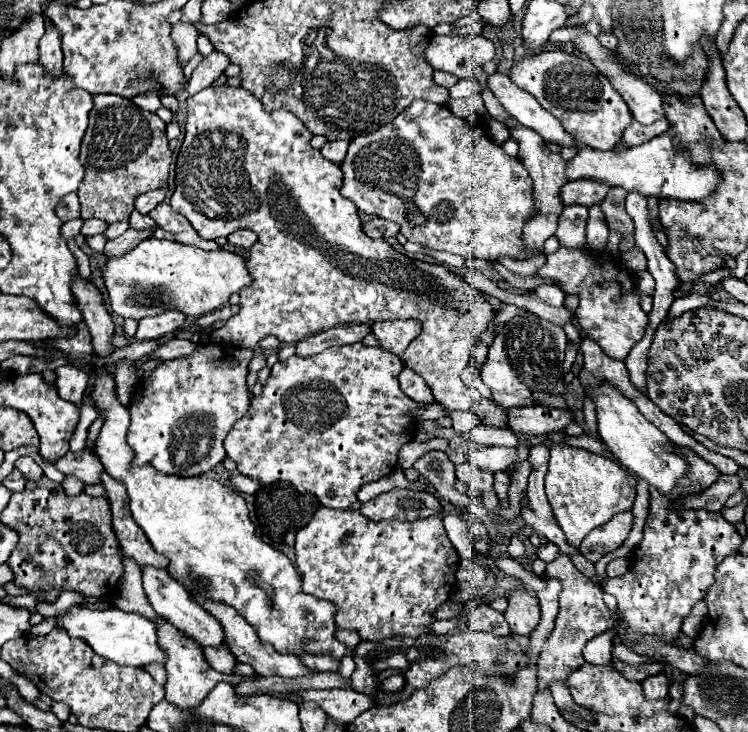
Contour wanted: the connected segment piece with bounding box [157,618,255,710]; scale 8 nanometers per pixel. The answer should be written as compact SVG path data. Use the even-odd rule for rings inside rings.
M159 618L157 620L157 636L159 636L159 646L167 652L167 662L165 662L165 670L167 670L167 684L165 684L165 700L175 704L177 708L185 708L185 710L193 710L195 706L201 704L201 700L205 700L205 696L219 684L219 682L229 682L229 684L239 684L245 680L254 680L255 676L225 676L215 672L203 658L203 650L201 646L183 636L173 624L169 624L167 620Z

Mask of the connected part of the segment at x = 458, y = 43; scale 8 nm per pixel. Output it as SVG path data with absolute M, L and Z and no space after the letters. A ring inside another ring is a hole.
M433 36L427 50L425 50L425 58L427 62L435 68L435 70L445 70L455 74L457 78L477 78L481 84L481 96L485 100L485 108L487 112L497 118L499 122L505 122L509 118L509 114L505 112L505 108L499 104L499 100L493 96L493 92L487 88L487 74L483 70L485 62L491 62L495 58L495 44L489 38L483 36Z

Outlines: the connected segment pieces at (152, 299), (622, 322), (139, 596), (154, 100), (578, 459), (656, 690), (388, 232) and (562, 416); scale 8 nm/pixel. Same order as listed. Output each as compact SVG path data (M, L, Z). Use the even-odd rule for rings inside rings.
M147 238L117 260L109 260L103 270L109 294L109 306L123 318L141 320L155 316L167 308L181 310L187 316L203 316L229 302L233 292L249 286L253 278L247 270L247 260L237 252L215 250L205 252L195 246L179 244L173 240ZM157 294L161 296L157 304Z
M561 246L557 252L547 256L547 262L537 270L537 274L545 280L555 280L557 286L565 294L573 294L579 298L579 308L577 308L577 322L585 336L595 340L603 352L615 360L625 360L629 350L641 340L641 328L647 324L647 314L641 310L639 300L641 296L637 294L637 286L633 280L629 280L629 270L623 270L621 264L613 260L605 260L599 254L591 254L585 248L565 248Z
M123 556L123 564L125 564L125 574L121 578L119 594L113 604L121 610L137 612L137 614L143 614L145 618L154 621L157 613L151 608L151 604L147 602L147 596L143 592L141 568L137 568L137 564L133 560L129 560L127 556Z
M147 92L147 94L139 94L133 98L133 102L141 108L141 110L149 110L149 112L157 112L161 108L161 100L155 92Z
M507 429L518 438L529 441L532 445L547 444L551 450L551 460L549 460L549 472L545 476L545 490L547 490L547 500L553 508L553 514L557 518L557 524L567 536L567 542L573 548L579 548L579 542L593 530L603 526L613 518L617 512L631 510L633 500L635 500L635 486L637 478L633 474L627 474L619 468L619 464L587 452L585 448L571 448L561 442L549 440L549 436L527 436Z
M665 674L651 676L649 680L643 680L643 692L647 700L665 700L669 696L669 684Z
M371 218L371 220L363 222L363 232L371 238L387 238L387 236L395 236L399 232L399 224L381 220L381 218Z
M523 406L509 408L509 426L525 434L551 434L561 432L573 420L571 412L563 412L549 406Z

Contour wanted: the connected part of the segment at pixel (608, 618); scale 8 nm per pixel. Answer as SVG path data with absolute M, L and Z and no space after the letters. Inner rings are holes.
M559 554L555 560L547 564L545 576L559 578L563 582L563 592L559 594L559 614L555 620L553 632L545 640L545 648L541 650L541 656L537 660L537 692L549 690L553 682L567 684L567 676L579 669L585 662L581 657L583 646L597 634L609 630L615 620L619 620L619 614L613 614L603 604L603 590L601 586L587 580L569 560L569 556Z

